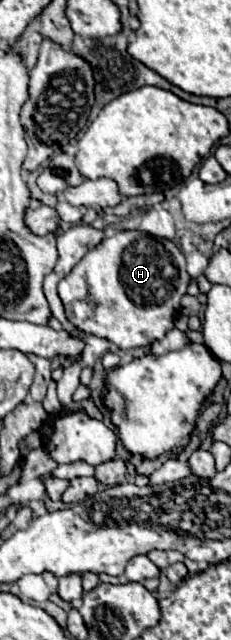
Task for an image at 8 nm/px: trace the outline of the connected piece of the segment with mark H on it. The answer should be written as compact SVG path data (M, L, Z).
M125 230L89 250L59 282L59 296L67 320L77 330L105 338L121 350L131 350L165 338L181 312L181 298L187 292L187 284L185 256L173 242Z

